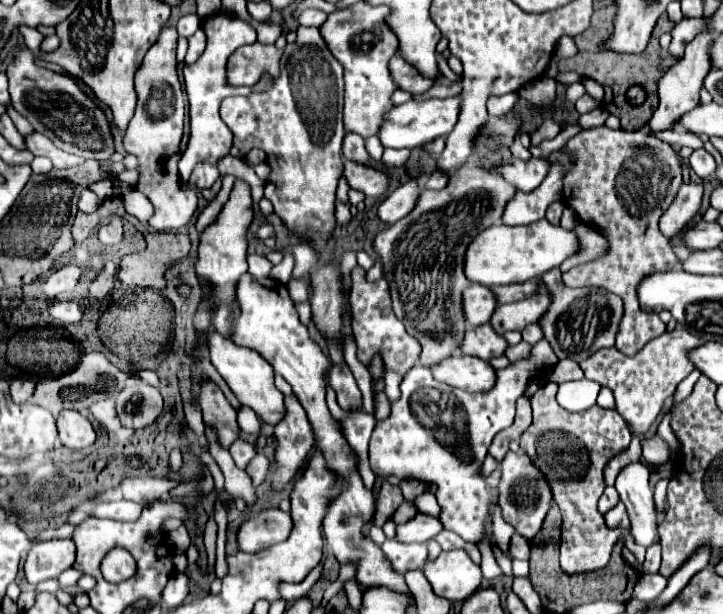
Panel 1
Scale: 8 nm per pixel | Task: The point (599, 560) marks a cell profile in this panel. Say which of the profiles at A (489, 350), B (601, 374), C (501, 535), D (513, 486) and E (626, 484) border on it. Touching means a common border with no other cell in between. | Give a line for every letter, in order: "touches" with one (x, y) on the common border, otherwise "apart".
A: apart
B: touches (626, 423)
C: apart
D: touches (541, 471)
E: touches (635, 539)

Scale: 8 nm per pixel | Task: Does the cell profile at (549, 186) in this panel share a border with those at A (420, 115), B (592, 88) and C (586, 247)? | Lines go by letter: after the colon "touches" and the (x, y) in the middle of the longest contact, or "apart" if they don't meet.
A: apart
B: apart
C: apart

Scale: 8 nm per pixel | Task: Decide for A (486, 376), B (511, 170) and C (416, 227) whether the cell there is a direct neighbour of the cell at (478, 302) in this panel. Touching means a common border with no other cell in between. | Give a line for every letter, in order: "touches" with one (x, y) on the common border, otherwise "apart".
A: apart
B: apart
C: touches (461, 305)

